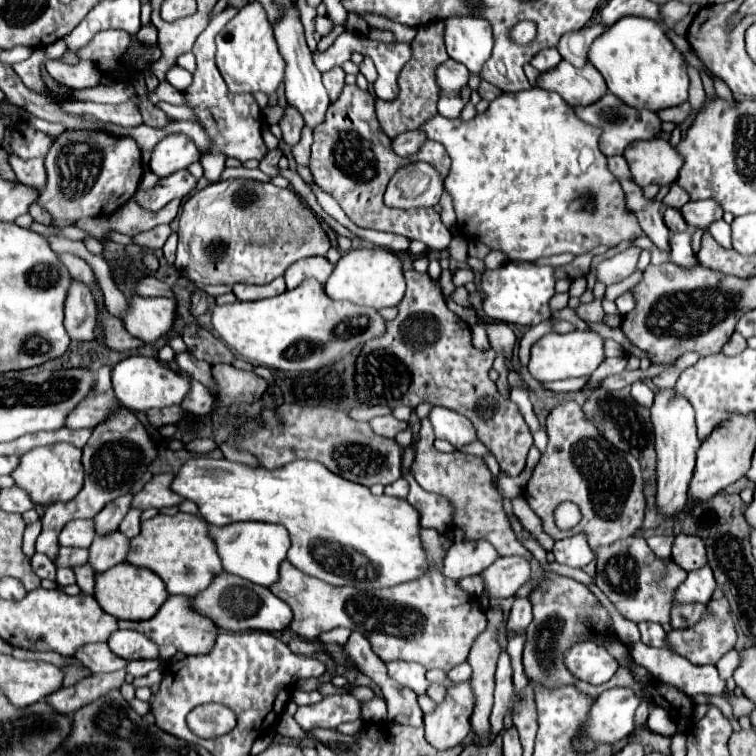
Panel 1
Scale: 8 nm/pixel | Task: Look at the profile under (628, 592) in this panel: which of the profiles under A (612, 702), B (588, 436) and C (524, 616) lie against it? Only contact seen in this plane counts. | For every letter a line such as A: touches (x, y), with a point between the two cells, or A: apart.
A: apart
B: touches (616, 540)
C: apart

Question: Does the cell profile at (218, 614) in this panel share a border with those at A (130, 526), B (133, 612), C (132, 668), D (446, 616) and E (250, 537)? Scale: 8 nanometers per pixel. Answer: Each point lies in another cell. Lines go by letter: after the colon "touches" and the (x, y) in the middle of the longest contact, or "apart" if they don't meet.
A: apart
B: apart
C: apart
D: touches (286, 604)
E: touches (246, 579)

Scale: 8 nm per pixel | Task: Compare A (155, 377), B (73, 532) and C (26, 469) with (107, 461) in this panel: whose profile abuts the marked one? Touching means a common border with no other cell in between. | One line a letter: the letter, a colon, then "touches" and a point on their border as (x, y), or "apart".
A: touches (126, 407)
B: touches (67, 524)
C: touches (81, 486)

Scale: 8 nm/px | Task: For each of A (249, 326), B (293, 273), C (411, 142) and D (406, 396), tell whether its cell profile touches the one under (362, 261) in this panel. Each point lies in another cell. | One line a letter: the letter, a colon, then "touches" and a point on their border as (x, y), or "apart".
A: touches (347, 300)
B: touches (330, 274)
C: apart
D: touches (405, 288)

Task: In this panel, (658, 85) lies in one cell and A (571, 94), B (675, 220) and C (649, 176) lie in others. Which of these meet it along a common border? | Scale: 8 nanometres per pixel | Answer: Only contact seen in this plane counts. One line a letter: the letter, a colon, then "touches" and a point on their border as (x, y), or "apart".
A: touches (600, 74)
B: apart
C: apart

